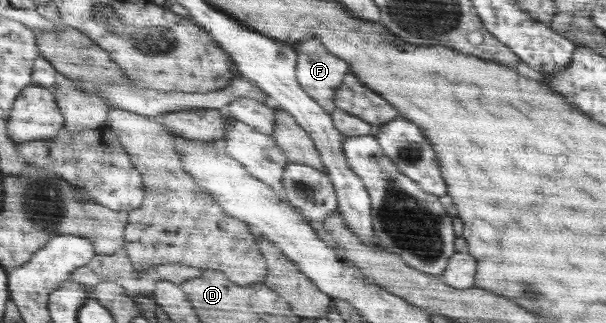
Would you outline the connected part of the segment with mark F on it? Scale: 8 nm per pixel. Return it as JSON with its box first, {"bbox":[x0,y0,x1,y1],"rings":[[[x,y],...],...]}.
{"bbox":[295,38,349,112],"rings":[[[306,38],[295,47],[295,75],[300,85],[326,112],[335,109],[336,87],[349,72],[349,64],[324,48],[318,39]]]}

